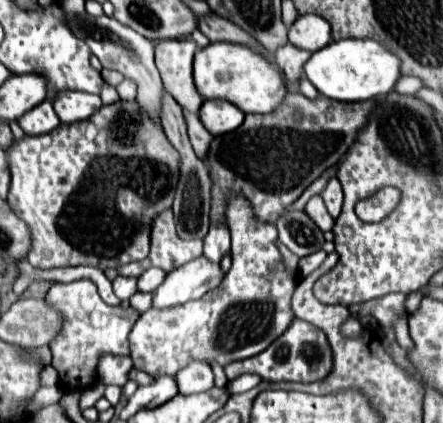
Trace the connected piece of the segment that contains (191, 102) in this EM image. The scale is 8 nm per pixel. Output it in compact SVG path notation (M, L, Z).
M170 39L156 45L156 63L164 89L188 111L198 111L204 103L194 87L192 57L198 45L192 39Z

